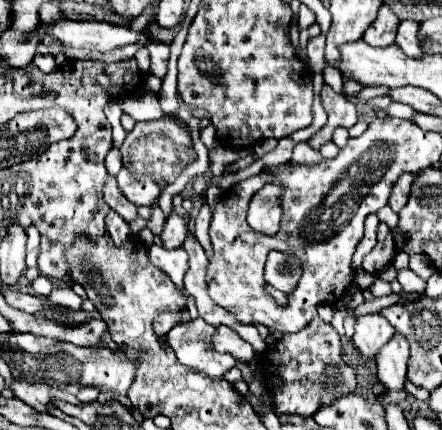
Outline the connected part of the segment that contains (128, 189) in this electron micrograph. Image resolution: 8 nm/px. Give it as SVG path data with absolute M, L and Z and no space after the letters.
M123 167L117 175L117 181L123 195L135 205L153 205L155 201L159 201L159 187L149 177L137 179L127 167Z

